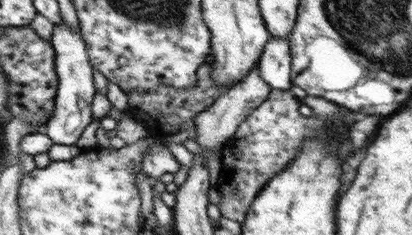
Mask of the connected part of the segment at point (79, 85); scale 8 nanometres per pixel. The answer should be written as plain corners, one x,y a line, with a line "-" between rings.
64,21
54,27
51,44
55,50
55,67
58,77
55,107
48,122
36,132
52,139
55,148
75,144
92,120
91,104
96,94
93,85
93,66
89,61
85,40
80,31
73,31

